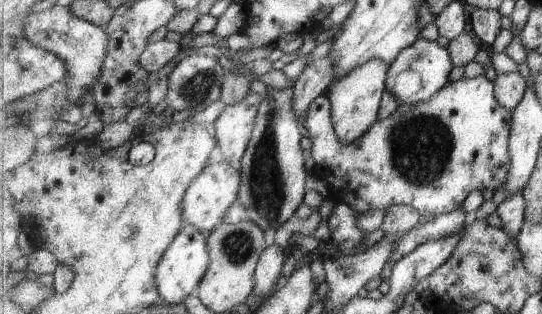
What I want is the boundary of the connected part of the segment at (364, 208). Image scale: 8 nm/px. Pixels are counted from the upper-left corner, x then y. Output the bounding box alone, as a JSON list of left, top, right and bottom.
[304,75,513,217]

